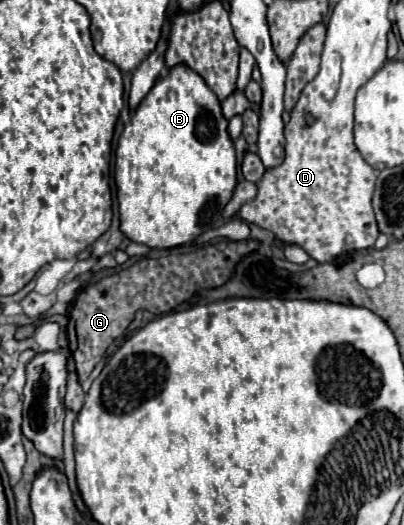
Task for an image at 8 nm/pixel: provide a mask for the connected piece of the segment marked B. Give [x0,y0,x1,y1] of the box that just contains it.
[115,67,237,249]

